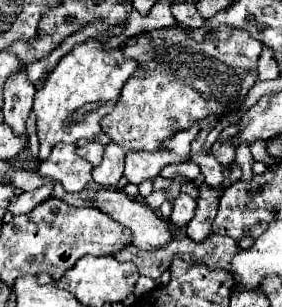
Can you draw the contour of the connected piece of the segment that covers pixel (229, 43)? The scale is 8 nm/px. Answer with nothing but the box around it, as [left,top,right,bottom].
[101,25,261,153]

